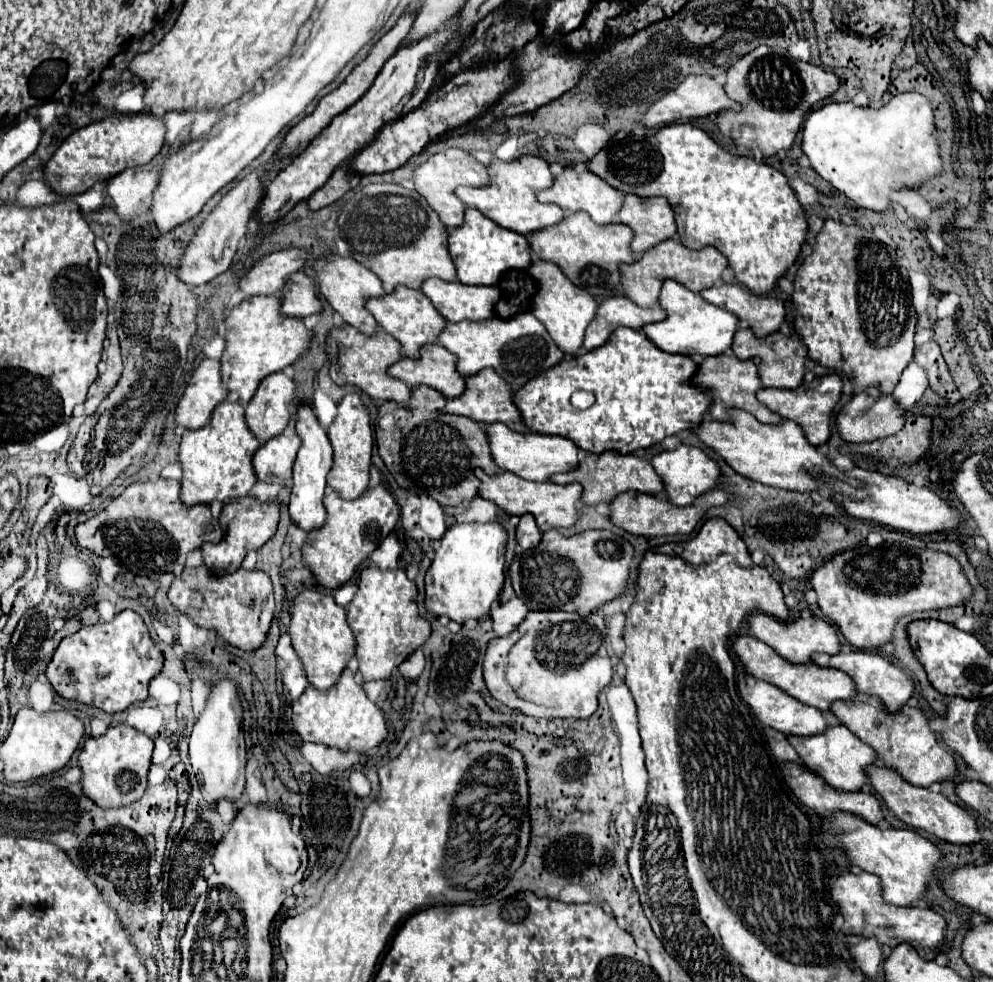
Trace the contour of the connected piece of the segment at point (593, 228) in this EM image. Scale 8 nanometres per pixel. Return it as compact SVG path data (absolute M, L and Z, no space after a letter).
M568 214L560 226L548 226L548 230L536 230L536 234L530 234L528 242L536 258L558 264L572 284L582 286L582 290L600 298L610 298L622 292L618 266L634 262L630 250L632 230L622 224L600 226L592 222L588 214Z

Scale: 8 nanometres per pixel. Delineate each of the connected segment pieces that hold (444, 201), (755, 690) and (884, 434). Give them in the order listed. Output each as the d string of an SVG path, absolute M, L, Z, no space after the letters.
M448 148L444 152L432 154L424 164L414 168L412 180L414 180L416 192L428 202L428 206L432 206L432 210L436 210L440 222L444 222L444 226L448 228L460 226L464 220L464 210L466 210L466 206L454 196L454 190L458 186L486 186L490 182L486 166L474 160L468 152L458 148Z
M748 674L738 680L738 690L740 690L742 700L752 708L754 716L764 726L770 726L774 730L780 730L782 734L794 734L794 736L814 736L814 734L820 734L826 730L826 720L818 708L810 708L810 706L798 702L784 690L780 690L764 680L758 680Z
M866 388L858 392L838 414L836 414L838 434L844 442L872 442L880 438L888 438L902 430L904 426L904 410L894 402L892 396L882 396L878 388Z

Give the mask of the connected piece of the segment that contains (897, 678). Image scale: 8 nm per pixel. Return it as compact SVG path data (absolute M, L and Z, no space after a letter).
M856 650L856 652L850 652L850 654L840 652L840 654L834 654L834 656L814 654L812 662L822 666L822 668L834 668L834 670L840 670L840 672L848 674L854 680L858 692L864 692L864 694L870 694L870 696L878 696L890 712L896 712L900 706L904 706L906 700L914 692L914 682L910 680L910 676L902 668L892 664L890 660L882 658L880 654L862 652L862 650Z

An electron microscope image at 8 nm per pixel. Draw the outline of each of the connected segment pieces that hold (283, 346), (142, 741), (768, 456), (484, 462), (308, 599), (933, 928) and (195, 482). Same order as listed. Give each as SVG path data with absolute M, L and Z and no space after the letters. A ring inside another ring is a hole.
M250 296L230 310L224 324L226 350L220 358L220 376L222 384L240 396L242 404L254 396L262 378L290 366L306 350L306 342L312 336L302 320L280 314L280 296Z
M126 724L108 728L108 732L98 738L88 738L78 756L78 766L82 768L80 784L84 796L88 796L100 808L118 808L136 802L146 790L152 750L154 742L146 734Z
M732 410L732 418L728 422L704 420L698 426L696 436L706 446L716 450L716 454L724 458L724 462L730 468L760 484L806 492L806 490L818 490L818 482L810 474L806 474L808 470L824 472L828 476L842 478L842 480L846 478L842 472L838 472L836 466L830 464L830 460L824 454L820 454L814 446L808 444L802 428L796 426L796 422L792 420L782 420L778 426L768 426L768 424L756 422L752 414L744 414L744 410Z
M430 386L412 388L408 406L400 406L396 402L382 402L378 406L374 430L376 430L378 454L384 460L390 474L394 476L394 480L398 482L398 486L402 486L406 490L412 490L418 496L430 496L430 498L438 500L442 506L458 506L458 504L462 504L462 500L470 500L478 492L478 478L474 476L476 468L482 468L486 474L496 474L500 468L492 462L484 428L470 418L442 412L440 408L444 404L446 404L446 398L440 392L432 390ZM382 414L392 414L392 418L396 422L396 428L398 428L396 436L390 434L388 438L382 438Z
M316 590L300 592L294 598L288 634L298 658L302 660L308 682L318 690L328 690L334 686L354 656L356 640L346 622L346 610L338 606L330 594L320 594Z
M842 872L830 878L830 898L838 906L838 912L844 916L844 932L848 936L864 936L864 938L876 938L880 944L888 944L890 948L908 942L912 944L922 956L932 956L938 952L942 940L944 940L944 930L946 930L946 920L936 914L930 908L902 908L902 906L892 906L882 900L882 890L880 890L880 878L868 872Z
M222 402L210 416L210 422L200 430L184 430L180 442L180 466L182 466L182 490L180 500L184 504L210 504L212 500L234 500L248 494L256 484L252 468L254 450L258 450L256 436L248 430L244 420L244 408L238 402Z

